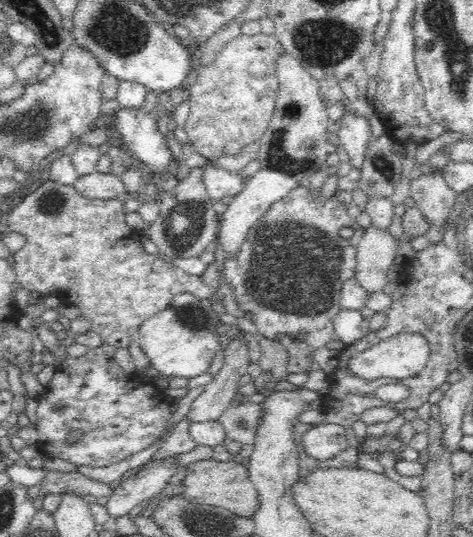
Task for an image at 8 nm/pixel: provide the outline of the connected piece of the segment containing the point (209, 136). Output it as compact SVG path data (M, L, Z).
M238 35L228 41L214 61L198 68L194 84L189 87L189 113L185 132L187 142L208 163L220 157L236 155L242 147L260 142L268 130L279 96L277 61L286 54L275 35L250 37Z

